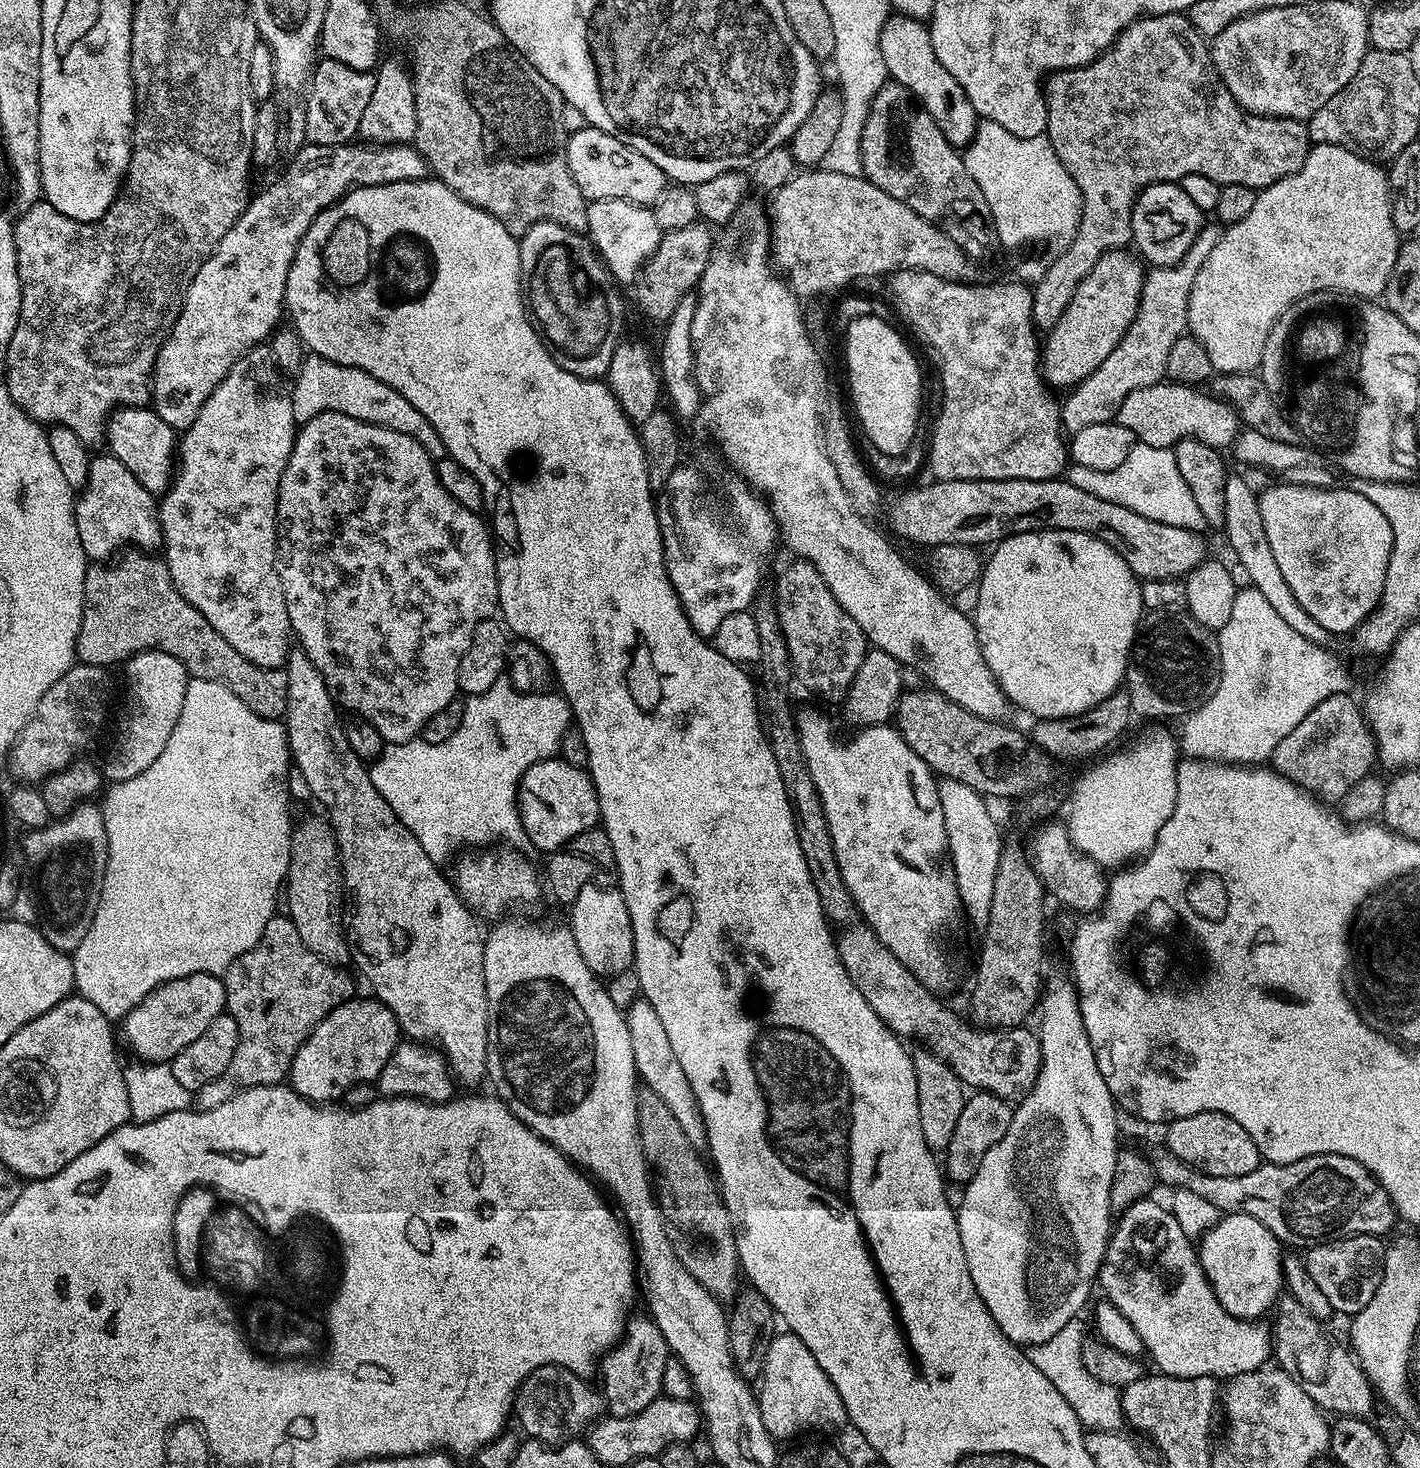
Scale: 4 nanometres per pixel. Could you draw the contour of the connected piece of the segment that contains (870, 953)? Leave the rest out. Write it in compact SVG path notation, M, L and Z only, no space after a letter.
M857 922L847 929L848 932L836 941L836 949L842 958L842 966L846 966L846 974L850 974L850 982L862 990L862 998L870 1002L874 1014L882 1018L882 1022L891 1032L895 1032L901 1038L913 1036L916 1040L924 1040L923 1047L932 1052L938 1058L942 1058L954 1070L954 1074L969 1089L989 1092L998 1098L1009 1102L1019 1102L1030 1094L1034 1082L1040 1073L1042 1066L1042 1050L1040 1038L1035 1031L1028 1026L1017 1028L980 1028L975 1027L967 1019L964 1020L954 1013L948 1012L946 1005L937 998L932 991L909 968L902 966L894 954L876 936L873 928Z

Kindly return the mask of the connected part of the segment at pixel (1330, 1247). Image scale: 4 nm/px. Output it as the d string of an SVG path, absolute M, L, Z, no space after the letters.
M1379 1236L1329 1238L1307 1249L1304 1265L1310 1270L1310 1278L1314 1278L1318 1290L1326 1294L1332 1309L1337 1313L1355 1314L1370 1302L1382 1282L1385 1249L1385 1241Z

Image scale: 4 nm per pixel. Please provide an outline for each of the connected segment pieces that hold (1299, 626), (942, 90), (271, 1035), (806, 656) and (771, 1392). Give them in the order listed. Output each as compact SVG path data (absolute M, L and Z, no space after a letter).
M1240 474L1229 475L1226 482L1226 514L1222 535L1228 539L1233 554L1240 559L1240 564L1244 567L1245 574L1248 575L1247 583L1256 588L1258 594L1262 594L1262 598L1270 602L1274 611L1297 634L1302 634L1302 638L1315 644L1327 645L1330 633L1322 626L1318 626L1318 622L1314 622L1314 618L1310 618L1306 610L1302 610L1302 606L1298 606L1298 598L1294 598L1285 576L1282 575L1282 570L1278 570L1274 550L1270 550L1270 541L1266 539L1266 530L1262 526L1262 514L1258 511L1258 493L1246 486Z
M889 15L882 26L880 49L889 77L914 93L934 118L934 122L938 122L942 134L952 143L953 148L960 150L967 146L976 133L976 111L974 106L970 106L970 98L966 98L966 90L958 86L954 74L950 74L950 70L946 70L946 66L938 62L932 41L928 39L925 21L916 20L913 16Z
M277 914L266 922L262 938L246 954L242 954L224 971L222 977L226 990L224 1003L227 1015L238 1022L238 1050L230 1066L214 1082L206 1082L194 1094L194 1104L199 1111L214 1110L222 1102L241 1092L244 1088L253 1088L259 1084L279 1084L287 1077L288 1067L292 1064L294 1054L310 1038L310 1034L340 1004L353 999L352 980L344 973L343 967L328 964L318 954L314 954L298 938L298 930L287 914Z
M799 558L793 561L785 566L780 576L774 601L792 663L792 675L795 683L800 683L806 691L824 700L843 701L862 666L862 658L870 650L868 638L862 626L858 626L858 622L854 622L854 618L850 618L832 597L830 586L826 586L813 564Z
M790 1331L781 1332L773 1335L767 1348L767 1358L760 1375L762 1384L758 1387L759 1412L767 1432L773 1439L783 1442L786 1438L814 1428L834 1426L836 1430L841 1429L847 1423L848 1415L838 1390L806 1344Z

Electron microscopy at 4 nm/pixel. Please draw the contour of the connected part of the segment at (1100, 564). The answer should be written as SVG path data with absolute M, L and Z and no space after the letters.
M1043 528L1037 532L1014 534L1001 540L991 549L992 557L983 561L983 573L978 580L980 597L976 600L974 623L978 642L982 650L982 658L986 658L986 666L994 674L1000 688L1008 695L1009 701L1016 704L1024 712L1029 712L1032 718L1049 720L1050 718L1066 718L1067 716L1080 716L1086 710L1097 708L1110 694L1114 694L1125 683L1126 673L1132 654L1132 645L1136 643L1136 633L1142 619L1142 605L1140 602L1141 581L1126 566L1126 562L1106 541L1099 536L1091 536L1085 532L1074 530L1054 530Z

